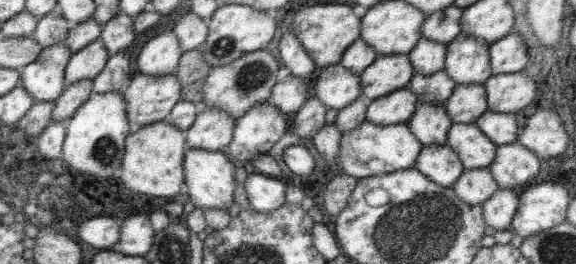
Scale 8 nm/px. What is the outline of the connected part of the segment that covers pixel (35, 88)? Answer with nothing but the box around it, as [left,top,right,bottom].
[21,42,71,102]

